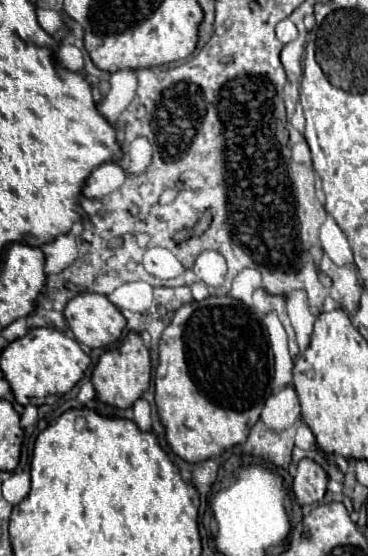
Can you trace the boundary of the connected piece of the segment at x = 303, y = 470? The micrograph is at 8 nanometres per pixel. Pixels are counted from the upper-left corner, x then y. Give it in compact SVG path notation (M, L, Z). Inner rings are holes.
M301 459L293 479L293 493L299 505L321 503L327 489L327 471L313 459Z

